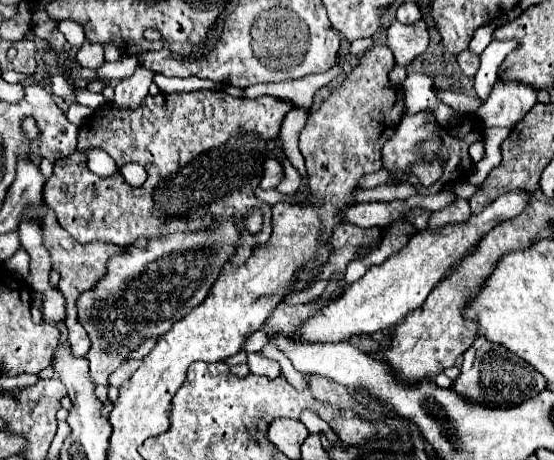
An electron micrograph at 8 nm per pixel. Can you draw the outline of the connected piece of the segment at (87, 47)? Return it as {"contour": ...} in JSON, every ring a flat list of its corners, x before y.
{"contour":[[85,41,77,53,77,63,87,69,99,69,105,63,103,45,93,45]]}

